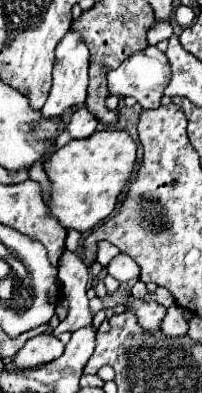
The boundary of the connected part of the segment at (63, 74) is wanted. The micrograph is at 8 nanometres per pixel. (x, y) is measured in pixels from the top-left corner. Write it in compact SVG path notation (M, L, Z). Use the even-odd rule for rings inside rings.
M73 27L63 35L57 45L53 67L53 87L41 111L47 117L59 117L71 105L83 105L87 97L87 65L89 49L81 33Z

